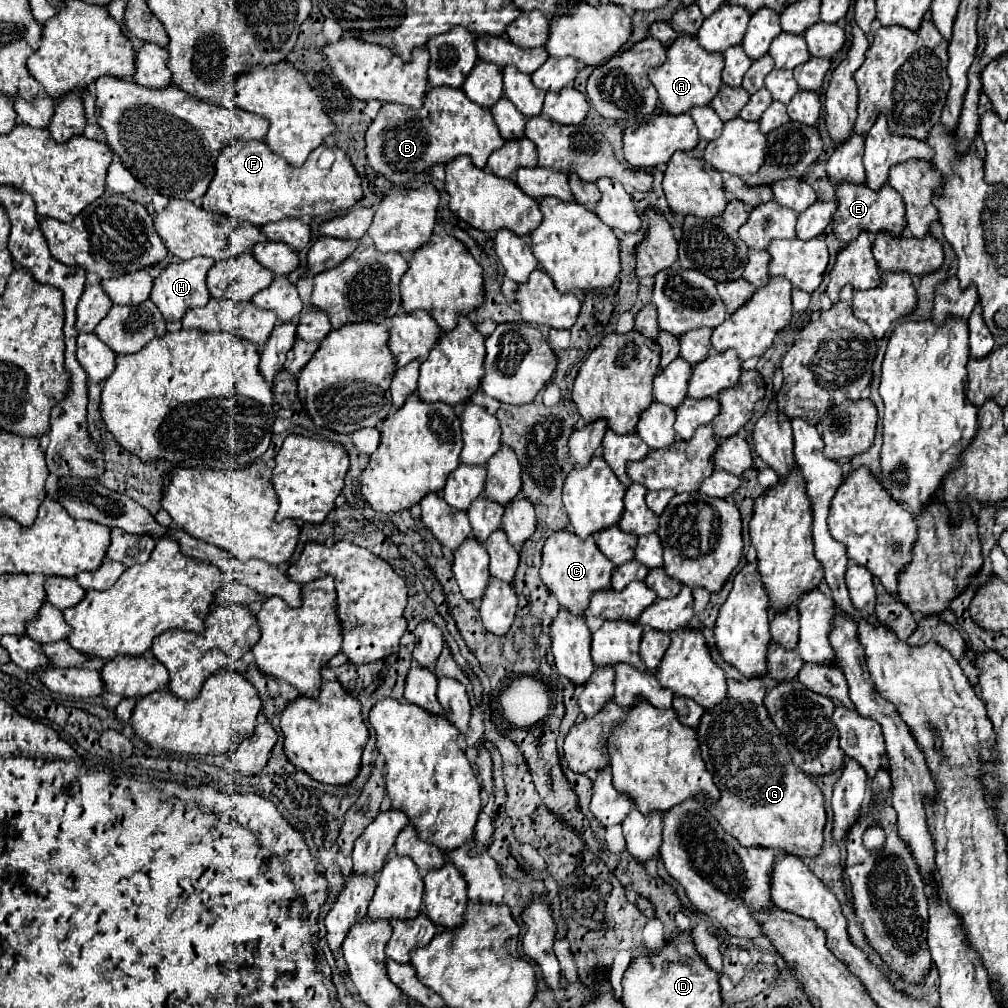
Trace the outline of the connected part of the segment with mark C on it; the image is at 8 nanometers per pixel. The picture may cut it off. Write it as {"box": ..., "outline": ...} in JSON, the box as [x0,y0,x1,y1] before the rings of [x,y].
{"box":[540,530,614,614],"outline":[[[556,530],[546,538],[542,550],[542,568],[540,568],[542,582],[548,586],[550,592],[556,594],[560,606],[568,608],[572,614],[582,614],[588,608],[594,590],[610,588],[612,570],[614,564],[598,550],[594,536],[582,540],[568,530]]]}

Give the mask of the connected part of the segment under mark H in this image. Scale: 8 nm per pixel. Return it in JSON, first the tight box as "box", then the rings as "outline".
{"box":[150,256,214,322],"outline":[[[198,256],[186,262],[178,262],[178,264],[170,264],[166,270],[162,270],[162,274],[154,280],[152,286],[152,294],[150,300],[158,306],[158,310],[162,312],[162,316],[166,318],[166,322],[178,322],[184,318],[186,310],[190,308],[198,308],[198,306],[206,306],[206,302],[210,300],[210,292],[206,286],[206,274],[212,268],[214,260],[206,258],[206,256]]]}

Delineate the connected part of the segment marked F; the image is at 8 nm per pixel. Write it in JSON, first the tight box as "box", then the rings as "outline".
{"box":[202,142,360,226],"outline":[[[234,142],[234,146],[226,146],[218,156],[214,178],[202,198],[202,208],[226,215],[230,222],[262,226],[288,216],[324,216],[328,212],[346,210],[360,198],[360,176],[346,152],[338,146],[328,148],[322,144],[310,152],[304,166],[294,168],[264,142]]]}

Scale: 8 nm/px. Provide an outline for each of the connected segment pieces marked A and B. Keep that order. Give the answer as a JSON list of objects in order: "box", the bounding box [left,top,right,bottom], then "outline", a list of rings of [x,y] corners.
[{"box":[648,34,724,114],"outline":[[[680,34],[674,46],[666,50],[666,62],[650,70],[648,78],[656,86],[660,104],[664,106],[664,110],[670,114],[682,114],[682,112],[688,112],[692,106],[710,104],[718,88],[722,86],[722,78],[720,78],[722,68],[724,68],[722,54],[710,54],[708,50],[702,50],[698,46],[696,36]]]},{"box":[366,86,504,184],"outline":[[[436,86],[424,96],[420,110],[402,104],[384,104],[378,116],[366,130],[366,156],[370,166],[384,174],[392,184],[408,182],[416,172],[432,164],[446,164],[448,160],[468,154],[474,166],[484,168],[488,156],[504,144],[490,110],[474,104],[462,90],[450,86]]]}]

